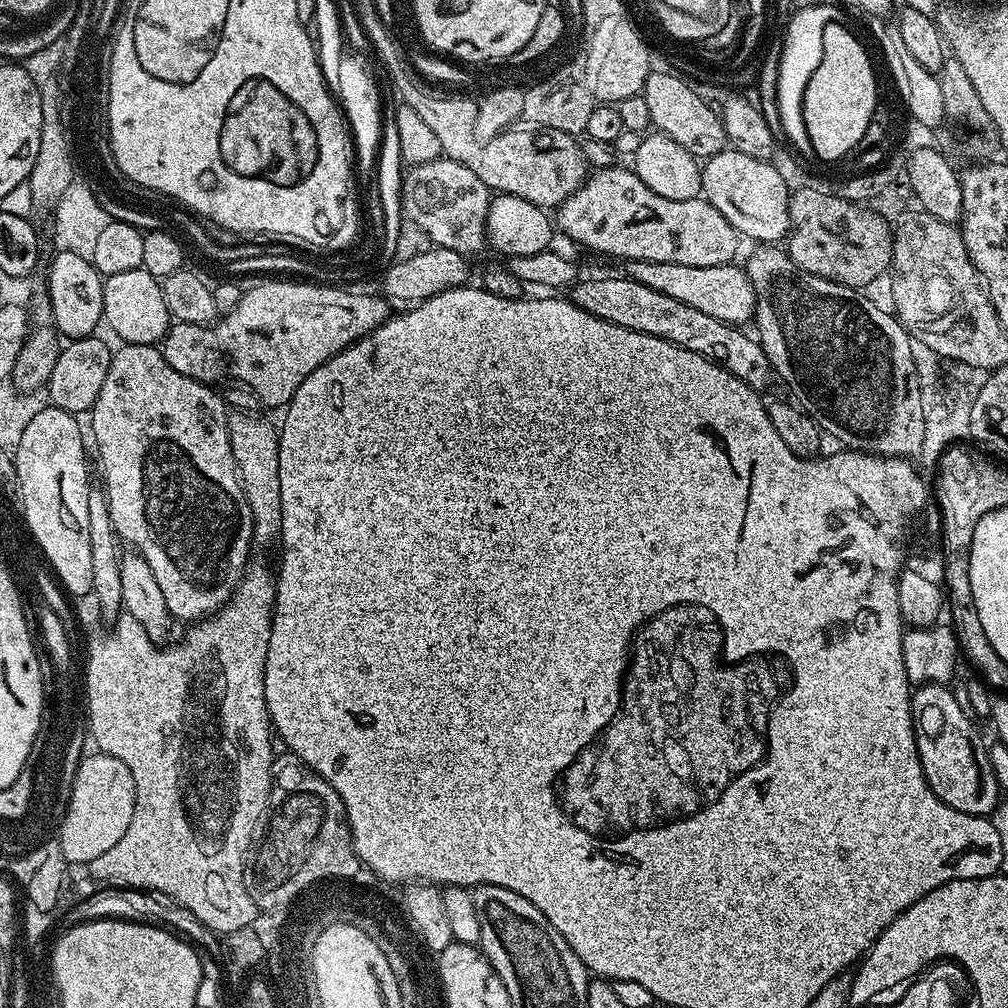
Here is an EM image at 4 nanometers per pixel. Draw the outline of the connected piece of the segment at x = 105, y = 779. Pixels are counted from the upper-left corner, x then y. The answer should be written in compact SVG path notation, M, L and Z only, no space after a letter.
M99 750L93 753L93 756L85 755L77 766L72 788L69 790L68 804L58 825L58 833L60 832L58 852L69 865L72 863L86 866L91 860L98 858L98 854L106 854L106 850L110 850L110 846L115 846L122 839L122 834L126 834L126 829L130 827L130 818L134 818L136 787L130 770L126 770L126 762Z

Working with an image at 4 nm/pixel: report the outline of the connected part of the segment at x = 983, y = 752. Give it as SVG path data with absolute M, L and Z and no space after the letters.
M926 684L913 691L912 719L916 726L918 758L922 762L922 770L926 774L926 782L930 786L930 790L934 790L934 794L942 802L946 802L946 806L950 806L962 814L991 817L1002 800L998 778L992 769L981 729L972 725L973 717L969 715L961 701L961 705L956 701L952 690L951 687L943 684Z

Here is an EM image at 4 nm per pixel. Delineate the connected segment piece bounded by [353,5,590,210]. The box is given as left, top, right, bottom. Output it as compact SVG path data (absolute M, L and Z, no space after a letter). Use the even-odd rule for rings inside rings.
M377 6L372 7L372 16L376 16L376 24L372 24L372 20L368 20L368 24L363 24L364 16L355 16L359 12L360 8L353 12L355 21L375 57L386 68L393 86L400 92L399 99L417 111L421 119L432 127L434 134L442 143L445 157L469 167L493 193L517 196L545 210L559 209L560 204L566 198L570 198L570 194L574 194L574 190L584 185L584 181L590 175L590 165L575 137L552 129L532 131L528 128L509 128L490 139L480 139L476 131L478 102L468 96L463 100L444 98L428 91L426 88L428 86L419 80L413 65L408 64L399 37L381 20ZM372 28L380 28L380 32L384 32L380 40L388 40L388 48L380 48L380 40L372 36Z

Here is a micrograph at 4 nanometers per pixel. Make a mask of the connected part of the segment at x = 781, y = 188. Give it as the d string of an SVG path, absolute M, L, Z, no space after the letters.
M735 150L714 154L702 164L703 199L715 206L741 237L756 240L752 242L783 241L792 227L788 209L790 187L773 164Z

